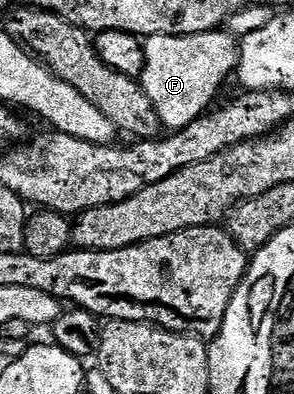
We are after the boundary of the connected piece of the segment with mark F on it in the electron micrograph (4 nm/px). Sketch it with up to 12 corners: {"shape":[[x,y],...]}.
{"shape":[[228,30],[150,35],[139,80],[166,128],[210,110],[237,69]]}

